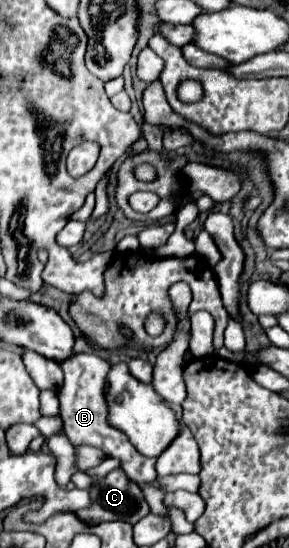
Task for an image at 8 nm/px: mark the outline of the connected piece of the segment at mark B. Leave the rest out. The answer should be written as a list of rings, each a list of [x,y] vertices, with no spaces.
[[[74,353],[68,361],[62,361],[60,367],[64,371],[64,385],[58,393],[58,399],[62,405],[64,431],[70,437],[70,441],[74,445],[98,447],[106,457],[118,459],[128,479],[132,479],[138,485],[154,481],[158,477],[156,459],[140,455],[124,433],[108,425],[108,405],[106,405],[104,389],[106,389],[106,375],[108,375],[110,363],[98,357],[96,353]]]

